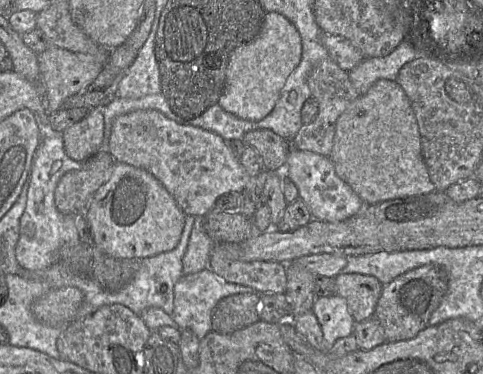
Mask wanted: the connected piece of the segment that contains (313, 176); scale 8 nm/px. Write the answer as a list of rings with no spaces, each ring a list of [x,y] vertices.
[[[292,147],[282,173],[296,185],[299,198],[309,208],[313,219],[340,222],[356,215],[365,207],[362,199],[336,174],[334,165],[327,156]]]

